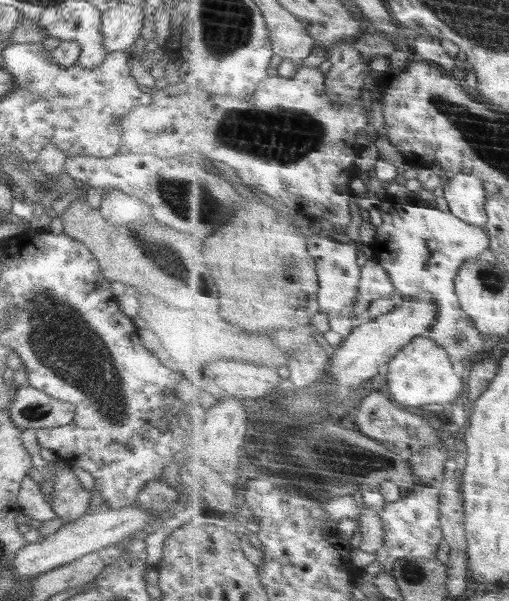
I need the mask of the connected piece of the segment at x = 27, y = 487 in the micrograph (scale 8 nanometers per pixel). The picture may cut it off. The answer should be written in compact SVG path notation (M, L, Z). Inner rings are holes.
M29 474L22 479L17 503L22 513L34 520L46 523L58 522L58 516L51 509L50 502L45 499L45 495L40 491L39 483L32 480Z

